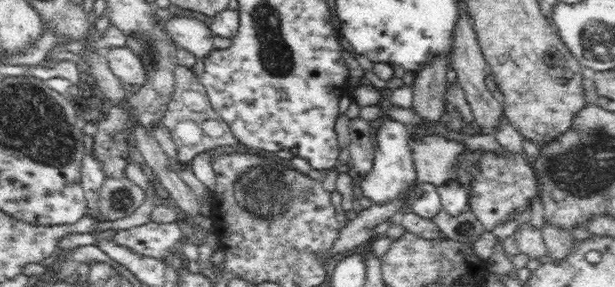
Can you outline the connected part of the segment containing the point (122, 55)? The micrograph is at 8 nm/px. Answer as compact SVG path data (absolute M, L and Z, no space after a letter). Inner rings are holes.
M127 46L124 48L109 48L104 50L109 67L112 72L122 81L128 84L145 83L146 74L144 63L139 56Z

